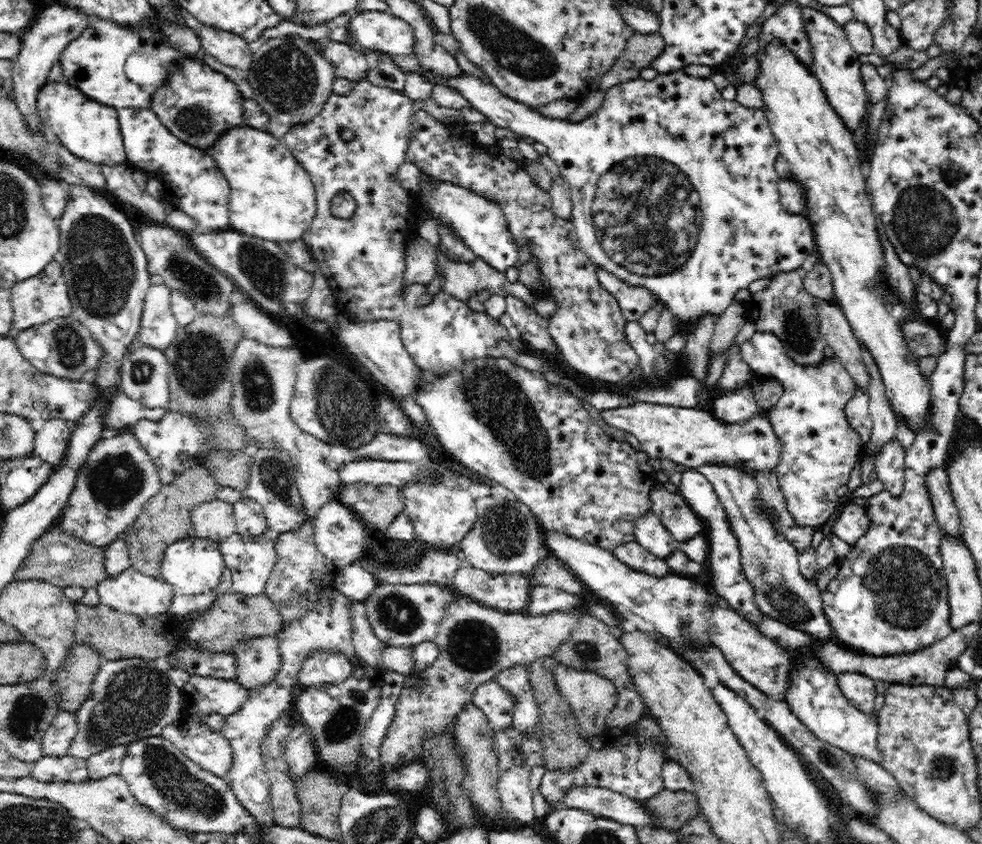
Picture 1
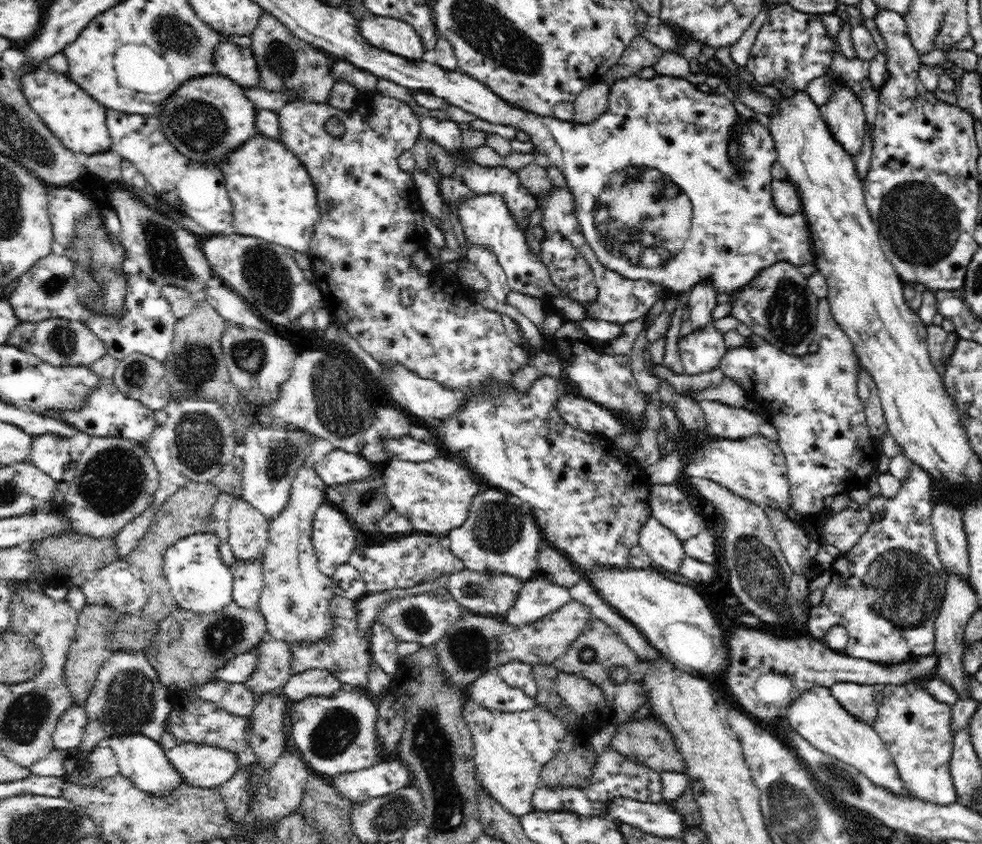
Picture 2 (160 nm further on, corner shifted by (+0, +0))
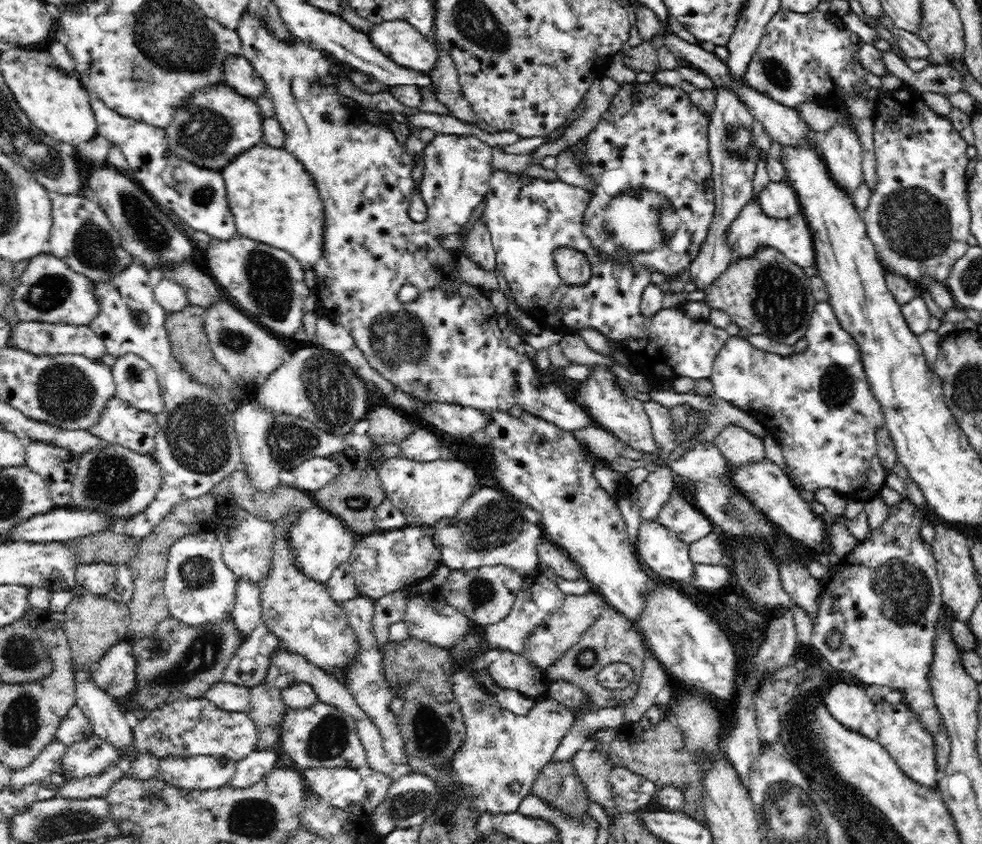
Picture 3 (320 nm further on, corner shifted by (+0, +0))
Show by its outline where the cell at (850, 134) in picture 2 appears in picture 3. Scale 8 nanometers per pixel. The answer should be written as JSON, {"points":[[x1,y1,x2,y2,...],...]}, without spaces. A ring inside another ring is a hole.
{"points":[[834,126,828,132,818,132,819,155,827,161,831,176,840,188,847,189,847,195,855,194,856,188,862,184,863,149,857,134,848,126]]}

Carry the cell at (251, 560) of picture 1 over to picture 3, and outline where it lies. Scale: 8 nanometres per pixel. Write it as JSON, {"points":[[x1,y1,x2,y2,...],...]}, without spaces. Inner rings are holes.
{"points":[[238,581,231,616,242,634,250,634,254,628,262,624,259,585,250,583,250,581]]}

